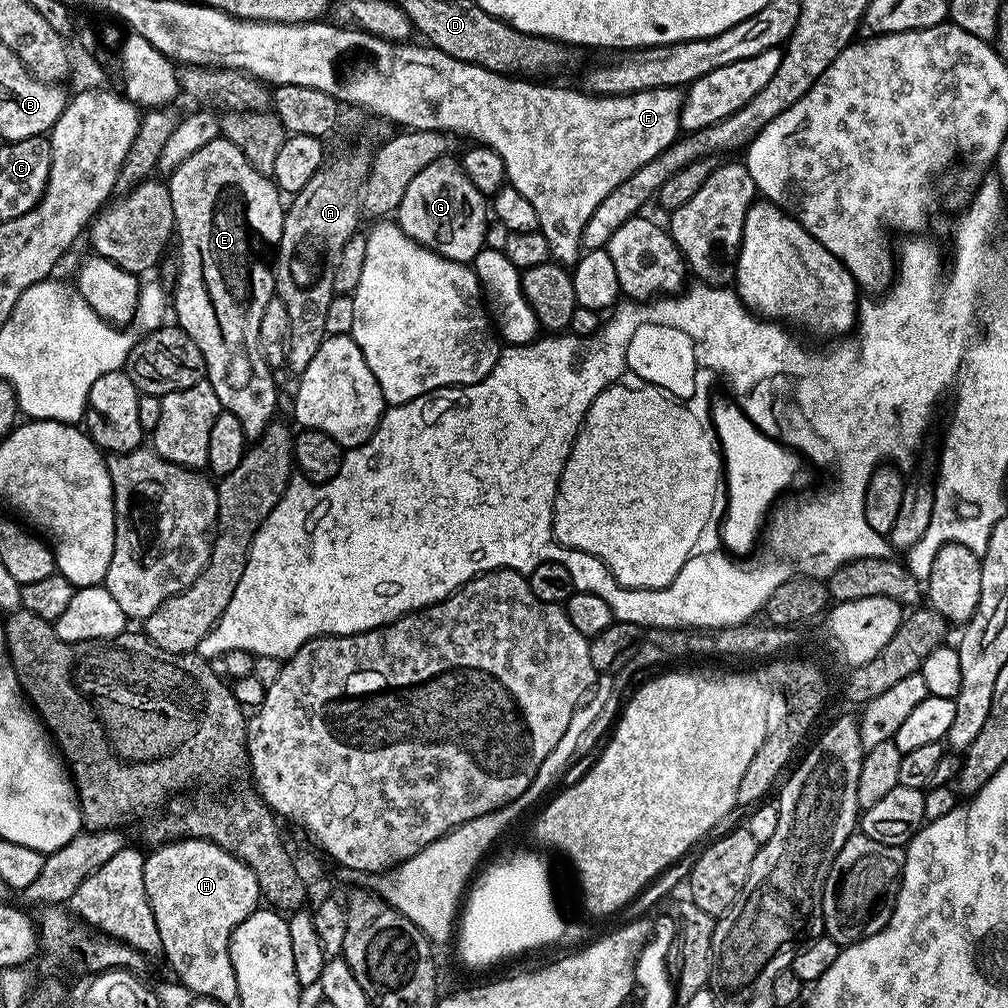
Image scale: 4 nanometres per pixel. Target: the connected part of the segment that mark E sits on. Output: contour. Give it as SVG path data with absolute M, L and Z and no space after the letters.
M218 138L214 142L206 142L206 146L202 146L202 150L190 154L190 158L186 158L186 162L182 162L182 166L175 168L167 177L166 183L176 223L174 240L175 243L180 243L180 269L176 272L176 300L174 296L175 323L186 334L190 334L190 338L194 338L198 350L202 350L202 358L206 358L206 370L208 371L206 380L212 385L214 394L218 394L221 409L234 414L234 418L238 418L238 422L242 422L243 433L246 434L250 442L257 440L266 426L273 423L275 416L272 415L276 412L276 384L272 381L274 372L260 353L258 326L262 323L262 310L266 310L266 302L270 302L270 298L276 290L276 277L270 261L273 259L276 245L282 238L282 226L286 211L285 201L280 201L282 193L275 183L269 177L258 174L258 170L254 170L254 166L250 166L250 162L246 162L246 154L242 154L242 150L238 150L238 146L234 146L223 138Z

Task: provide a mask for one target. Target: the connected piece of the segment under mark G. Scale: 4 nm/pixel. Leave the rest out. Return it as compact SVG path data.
M447 155L430 162L430 166L426 166L426 170L422 170L422 174L418 174L410 186L406 186L406 194L398 209L400 229L424 248L459 264L468 264L477 255L474 271L480 279L484 303L499 339L508 346L531 344L542 327L523 293L521 269L516 268L499 247L484 248L480 252L484 235L488 232L490 208L486 197L464 173L463 163L459 159L452 159L451 155Z

